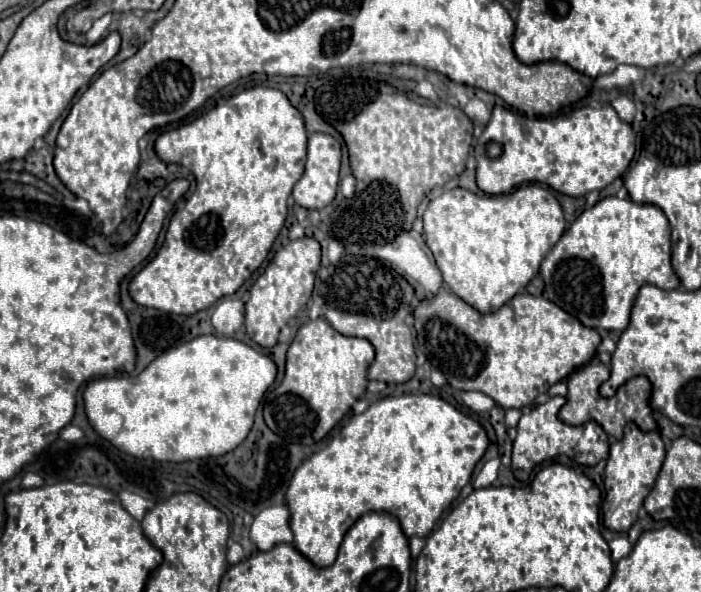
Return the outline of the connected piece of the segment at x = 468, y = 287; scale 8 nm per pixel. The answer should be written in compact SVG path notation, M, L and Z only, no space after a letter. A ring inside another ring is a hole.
M527 184L501 196L477 196L465 188L445 190L431 198L423 214L425 244L433 252L443 282L483 314L499 310L529 284L563 230L561 204L539 184Z

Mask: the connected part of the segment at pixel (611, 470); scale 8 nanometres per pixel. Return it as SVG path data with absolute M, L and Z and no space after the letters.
M635 424L625 426L625 436L611 444L611 452L605 468L605 500L603 500L603 524L615 532L627 532L637 520L637 512L643 500L655 486L657 474L665 460L665 444L657 430L641 432Z

